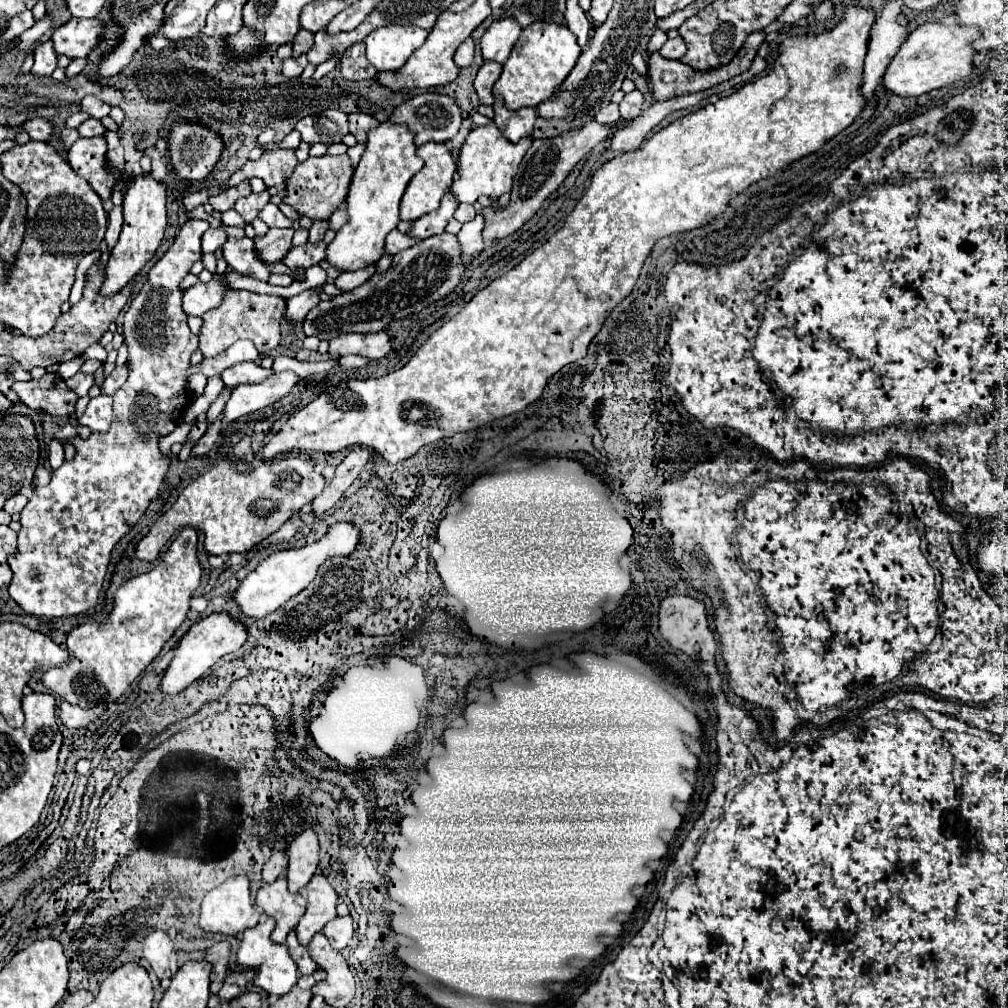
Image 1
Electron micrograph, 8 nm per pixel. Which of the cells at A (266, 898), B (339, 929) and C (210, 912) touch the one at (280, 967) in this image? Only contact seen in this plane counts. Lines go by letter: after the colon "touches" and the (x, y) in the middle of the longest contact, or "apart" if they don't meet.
A: touches (273, 929)
B: apart
C: touches (251, 927)

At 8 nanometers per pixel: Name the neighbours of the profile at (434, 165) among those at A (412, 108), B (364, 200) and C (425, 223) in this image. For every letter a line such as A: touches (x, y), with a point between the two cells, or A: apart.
A: touches (429, 141)
B: touches (410, 181)
C: touches (435, 209)

